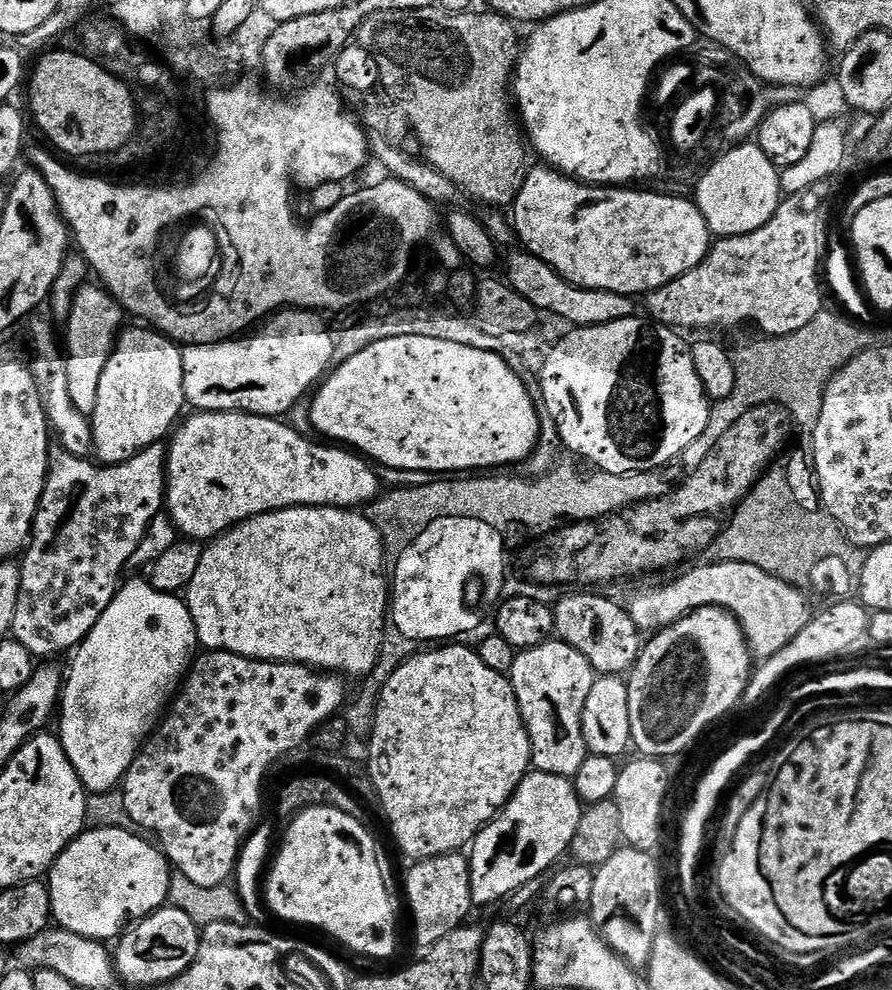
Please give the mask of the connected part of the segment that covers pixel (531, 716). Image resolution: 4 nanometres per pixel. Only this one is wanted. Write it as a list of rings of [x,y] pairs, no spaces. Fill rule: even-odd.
[[[559,638],[517,651],[510,679],[530,738],[532,768],[535,771],[575,778],[578,770],[582,770],[582,762],[586,762],[590,755],[582,734],[582,706],[586,706],[586,694],[590,694],[590,686],[596,677],[597,673],[593,672],[590,662],[586,662],[586,658],[582,658],[574,646],[565,644]]]

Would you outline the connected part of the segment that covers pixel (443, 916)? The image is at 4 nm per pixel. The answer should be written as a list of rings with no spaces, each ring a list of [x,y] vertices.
[[[460,852],[418,860],[411,865],[404,880],[404,892],[408,895],[408,908],[412,911],[412,924],[416,927],[416,944],[427,950],[437,944],[450,930],[461,927],[474,911],[470,886],[469,857]]]

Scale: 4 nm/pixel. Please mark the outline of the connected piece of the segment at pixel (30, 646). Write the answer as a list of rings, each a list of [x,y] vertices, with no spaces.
[[[163,443],[151,444],[145,452],[139,452],[134,458],[130,458],[121,464],[113,464],[111,467],[101,466],[91,459],[70,454],[65,448],[59,446],[49,447],[48,477],[46,478],[46,486],[42,490],[42,498],[38,502],[36,517],[32,523],[30,543],[23,553],[22,563],[20,564],[20,569],[22,570],[22,594],[18,594],[18,610],[14,614],[14,622],[12,623],[11,630],[11,635],[18,642],[22,642],[22,646],[26,646],[26,650],[30,650],[33,656],[37,658],[56,656],[59,652],[66,651],[67,648],[69,650],[75,649],[87,638],[90,630],[94,630],[98,618],[102,618],[102,614],[108,609],[113,598],[116,597],[118,591],[116,579],[119,578],[120,571],[125,571],[128,568],[128,559],[132,557],[134,550],[138,550],[138,542],[142,542],[142,538],[146,534],[150,522],[154,517],[161,515],[165,511],[167,463],[168,454]]]

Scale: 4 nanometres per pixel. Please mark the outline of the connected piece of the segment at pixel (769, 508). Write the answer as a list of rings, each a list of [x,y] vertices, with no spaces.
[[[759,482],[758,490],[749,490],[748,497],[740,501],[736,511],[732,513],[719,538],[706,549],[709,561],[729,560],[730,562],[746,562],[750,566],[759,564],[774,564],[770,558],[774,554],[768,554],[766,550],[760,550],[758,546],[764,546],[764,542],[758,542],[758,536],[764,536],[764,530],[776,530],[772,536],[776,536],[776,548],[782,546],[784,560],[776,560],[776,566],[768,566],[766,574],[777,576],[787,584],[801,590],[812,588],[811,575],[813,569],[820,561],[832,561],[832,565],[839,564],[843,571],[847,572],[851,580],[855,581],[858,569],[862,564],[862,556],[856,545],[851,544],[844,531],[836,525],[836,519],[828,515],[823,507],[819,510],[804,510],[798,508],[792,500],[792,492],[788,492],[786,482]]]

